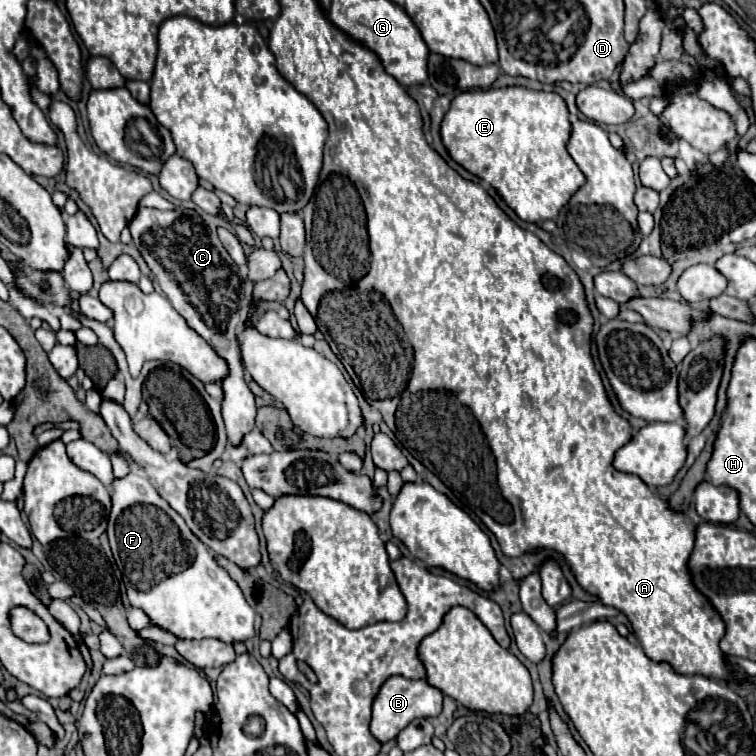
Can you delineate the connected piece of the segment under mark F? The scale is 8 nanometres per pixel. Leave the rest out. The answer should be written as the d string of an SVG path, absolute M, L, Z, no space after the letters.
M128 474L112 482L112 512L108 518L108 540L114 560L122 572L128 600L142 608L150 620L178 638L218 638L224 642L246 642L254 636L254 610L248 606L240 586L216 562L214 554L190 532L186 522L156 492L142 474Z

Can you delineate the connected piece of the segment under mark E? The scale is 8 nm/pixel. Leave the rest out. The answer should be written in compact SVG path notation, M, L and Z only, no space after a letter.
M524 86L460 92L440 124L440 138L450 158L488 182L524 222L554 220L586 180L566 150L568 108L554 92Z

